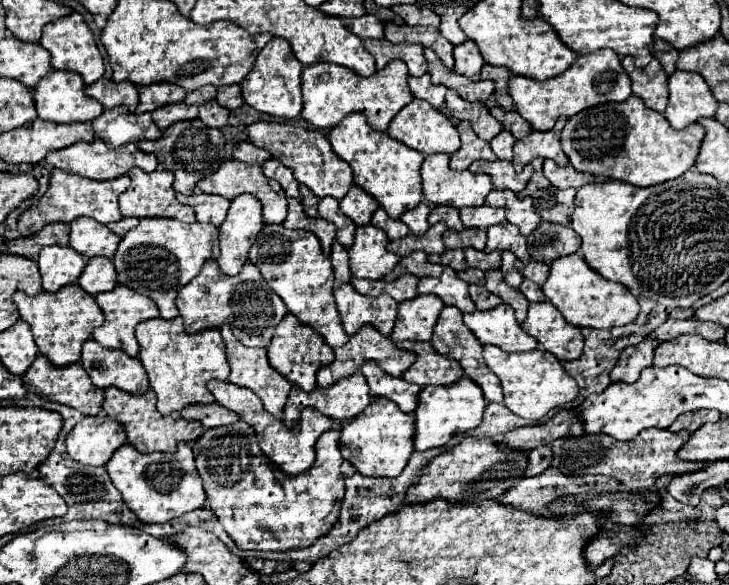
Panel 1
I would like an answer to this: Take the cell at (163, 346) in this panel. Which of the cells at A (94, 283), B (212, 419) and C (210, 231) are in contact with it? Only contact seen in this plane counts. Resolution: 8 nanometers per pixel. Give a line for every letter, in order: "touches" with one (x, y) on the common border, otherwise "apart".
A: apart
B: touches (195, 404)
C: touches (168, 319)

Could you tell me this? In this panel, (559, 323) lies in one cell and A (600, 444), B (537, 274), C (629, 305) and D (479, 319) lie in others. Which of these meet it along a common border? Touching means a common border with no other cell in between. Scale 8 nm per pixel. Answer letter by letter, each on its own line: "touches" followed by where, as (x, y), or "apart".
A: apart
B: apart
C: touches (564, 316)
D: touches (529, 334)

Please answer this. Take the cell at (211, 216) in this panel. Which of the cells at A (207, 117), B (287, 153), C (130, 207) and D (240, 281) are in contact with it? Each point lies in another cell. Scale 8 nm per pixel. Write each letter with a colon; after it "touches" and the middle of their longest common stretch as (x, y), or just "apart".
A: apart
B: apart
C: touches (186, 205)
D: apart

